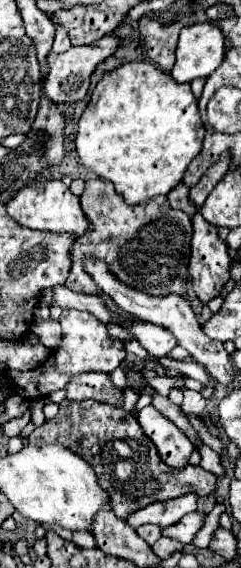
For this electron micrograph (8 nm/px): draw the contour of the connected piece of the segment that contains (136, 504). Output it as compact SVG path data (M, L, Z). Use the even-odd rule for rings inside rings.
M69 399L61 401L59 405L61 405L59 415L51 421L45 421L41 427L37 427L29 435L29 443L31 445L59 443L63 447L69 447L77 455L81 455L93 467L95 475L99 477L101 489L105 489L111 497L113 511L123 521L127 519L127 515L155 501L167 501L187 493L197 493L199 497L207 497L209 493L215 491L213 473L195 465L185 465L181 469L173 469L165 465L155 449L155 443L143 433L137 419L125 409L99 403L99 401L69 401ZM117 439L125 441L133 449L135 459L133 457L123 459L115 451L111 451L111 445Z

